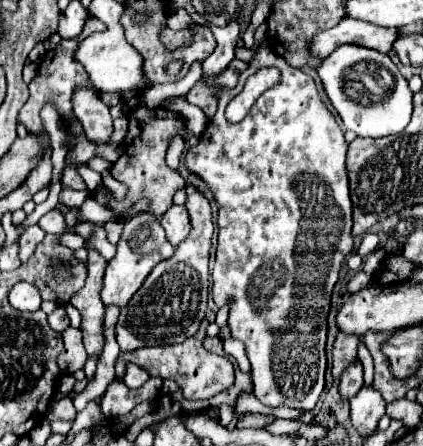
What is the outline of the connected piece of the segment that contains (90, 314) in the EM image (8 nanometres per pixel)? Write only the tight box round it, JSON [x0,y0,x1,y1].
[70,249,106,357]

